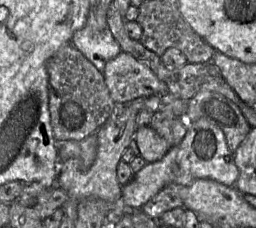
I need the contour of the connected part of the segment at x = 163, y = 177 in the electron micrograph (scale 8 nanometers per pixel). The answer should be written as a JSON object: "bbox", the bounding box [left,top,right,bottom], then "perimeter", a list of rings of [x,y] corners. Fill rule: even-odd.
{"bbox":[122,120,239,209],"perimeter":[[[198,120],[190,124],[182,141],[170,147],[164,157],[154,163],[148,163],[133,179],[122,186],[122,199],[124,203],[135,209],[140,209],[168,184],[188,185],[197,179],[211,179],[229,187],[234,187],[239,178],[239,169],[234,162],[234,153],[228,148],[221,130],[206,120]]]}

